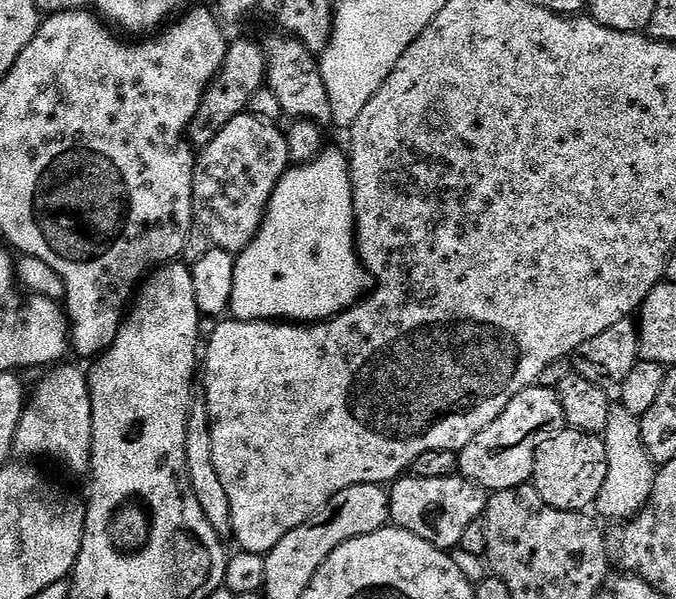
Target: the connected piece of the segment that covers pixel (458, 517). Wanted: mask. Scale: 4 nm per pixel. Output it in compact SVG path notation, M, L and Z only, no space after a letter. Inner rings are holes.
M405 474L391 485L388 492L388 514L395 527L410 530L410 534L418 534L418 538L430 542L436 548L452 550L462 542L466 526L483 517L484 509L488 506L488 497L489 493L485 489L465 480L459 474L450 478L418 478Z

